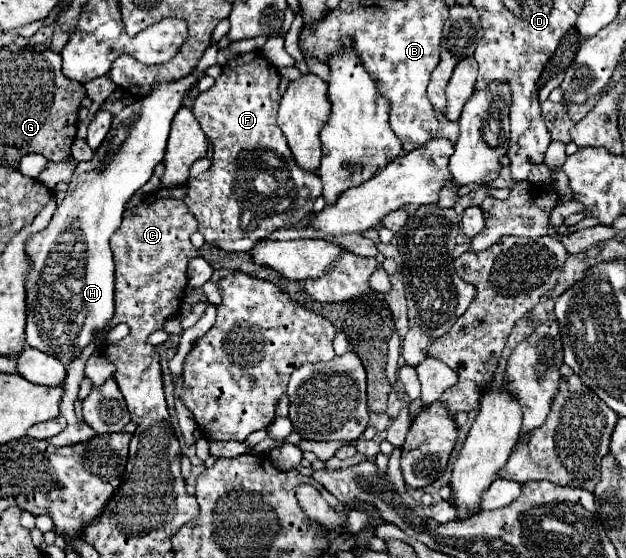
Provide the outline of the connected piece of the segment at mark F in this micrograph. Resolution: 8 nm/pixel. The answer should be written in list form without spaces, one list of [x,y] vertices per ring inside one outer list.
[[[260,51],[240,53],[232,57],[224,67],[216,83],[200,93],[192,105],[192,113],[202,125],[208,141],[212,143],[212,167],[198,179],[186,183],[186,205],[198,221],[198,231],[204,235],[206,243],[220,247],[224,251],[250,251],[256,241],[264,239],[268,233],[284,227],[296,225],[300,219],[312,213],[316,197],[322,195],[322,181],[316,173],[304,173],[294,161],[286,145],[286,139],[276,125],[276,113],[280,103],[280,73],[264,59]]]

